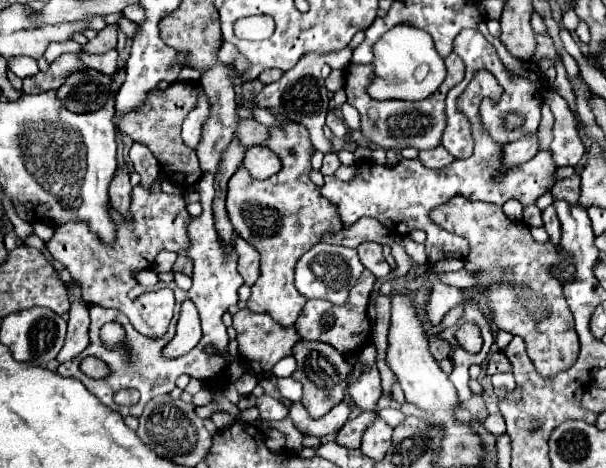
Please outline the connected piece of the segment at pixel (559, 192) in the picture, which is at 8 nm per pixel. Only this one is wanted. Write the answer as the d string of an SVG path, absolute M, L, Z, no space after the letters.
M573 174L571 178L557 180L551 188L551 194L555 200L565 200L567 204L575 204L579 200L579 174Z

